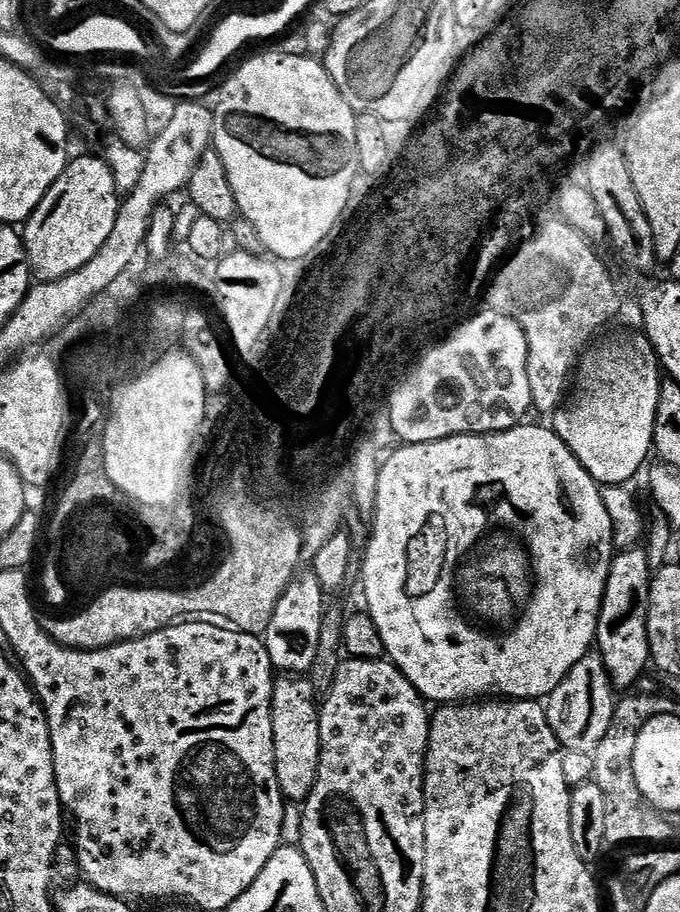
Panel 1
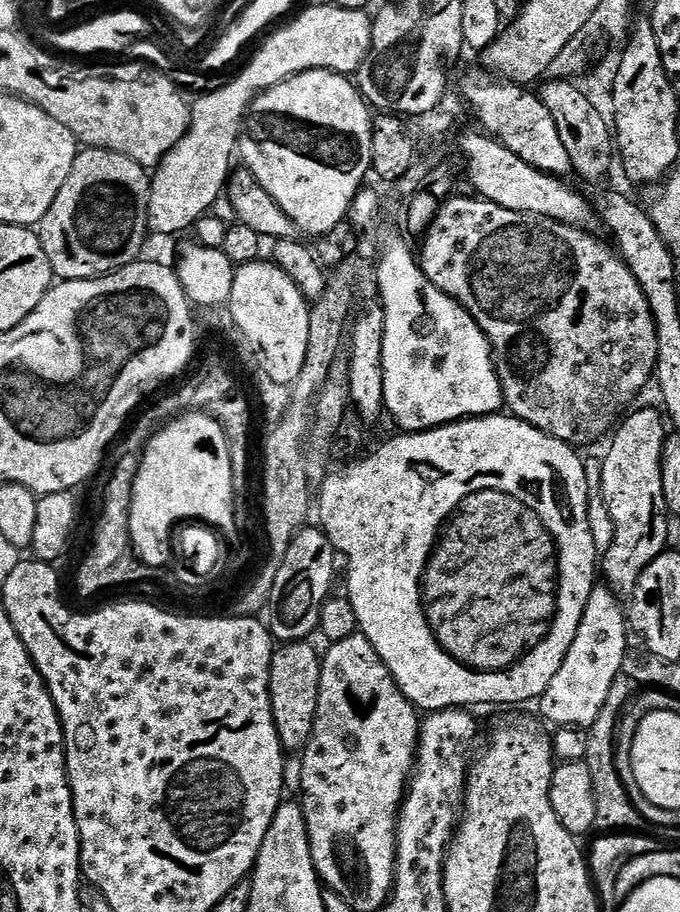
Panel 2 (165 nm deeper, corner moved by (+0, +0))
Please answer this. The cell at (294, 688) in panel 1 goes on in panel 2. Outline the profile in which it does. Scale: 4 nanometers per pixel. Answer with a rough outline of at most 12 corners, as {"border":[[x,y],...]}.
{"border":[[309,641],[272,653],[272,717],[290,752],[312,739],[321,655]]}

